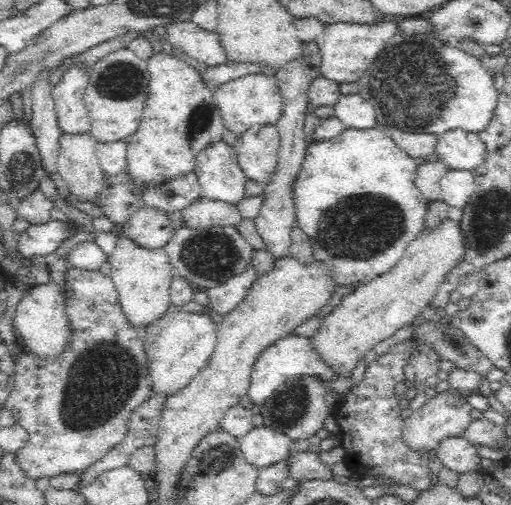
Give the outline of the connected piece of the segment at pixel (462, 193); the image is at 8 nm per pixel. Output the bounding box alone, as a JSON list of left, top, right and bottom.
[440,169,476,209]

